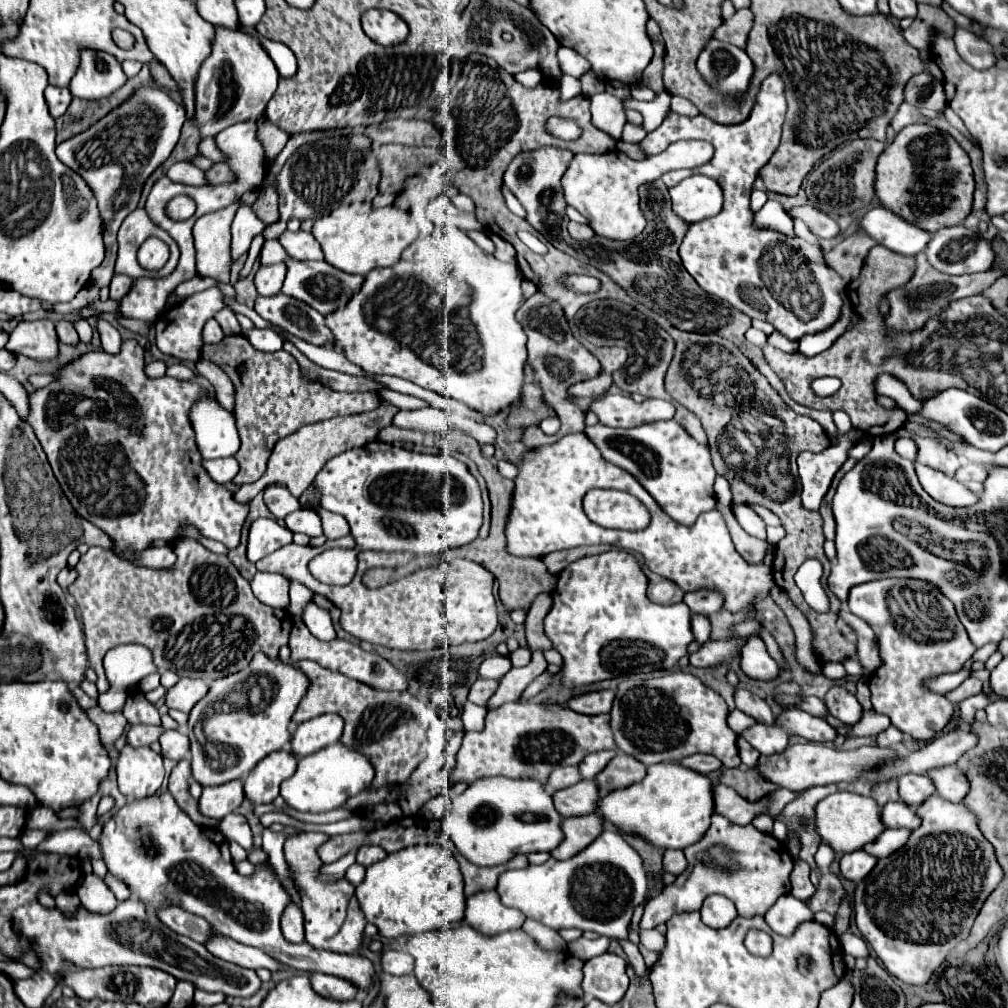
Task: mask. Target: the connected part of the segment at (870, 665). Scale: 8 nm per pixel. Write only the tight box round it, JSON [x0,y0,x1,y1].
[839,607,879,673]

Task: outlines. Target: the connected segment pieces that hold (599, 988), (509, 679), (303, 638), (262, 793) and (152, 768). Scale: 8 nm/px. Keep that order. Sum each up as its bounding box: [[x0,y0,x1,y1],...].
[[583,953,629,1005],[487,651,547,709],[289,623,409,691],[243,751,295,805],[117,747,163,799]]

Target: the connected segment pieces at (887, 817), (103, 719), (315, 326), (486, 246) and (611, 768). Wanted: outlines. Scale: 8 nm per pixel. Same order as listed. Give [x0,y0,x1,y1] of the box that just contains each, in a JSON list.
[[881,803,921,831],[85,707,127,745],[255,297,335,347],[469,231,495,253],[595,753,645,791]]

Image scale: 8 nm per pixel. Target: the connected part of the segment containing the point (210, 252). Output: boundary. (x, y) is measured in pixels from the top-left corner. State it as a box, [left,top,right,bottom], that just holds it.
[193,189,261,283]

